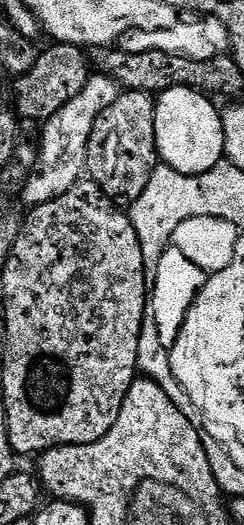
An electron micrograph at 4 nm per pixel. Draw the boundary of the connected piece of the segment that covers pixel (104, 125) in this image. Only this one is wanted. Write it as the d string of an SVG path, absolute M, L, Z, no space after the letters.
M124 90L93 125L87 146L85 171L90 182L96 183L114 203L135 203L145 192L155 168L161 163L155 140L156 106L154 94Z

